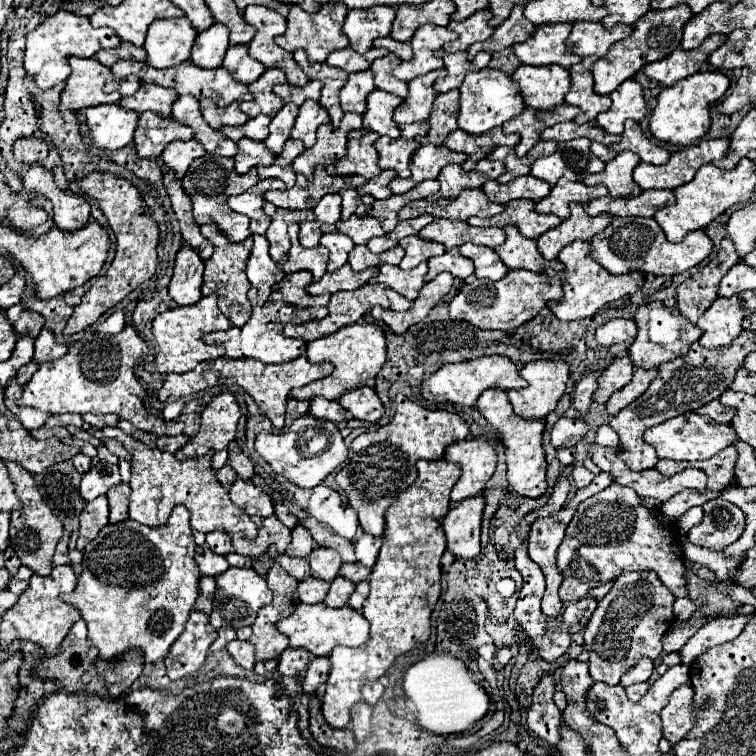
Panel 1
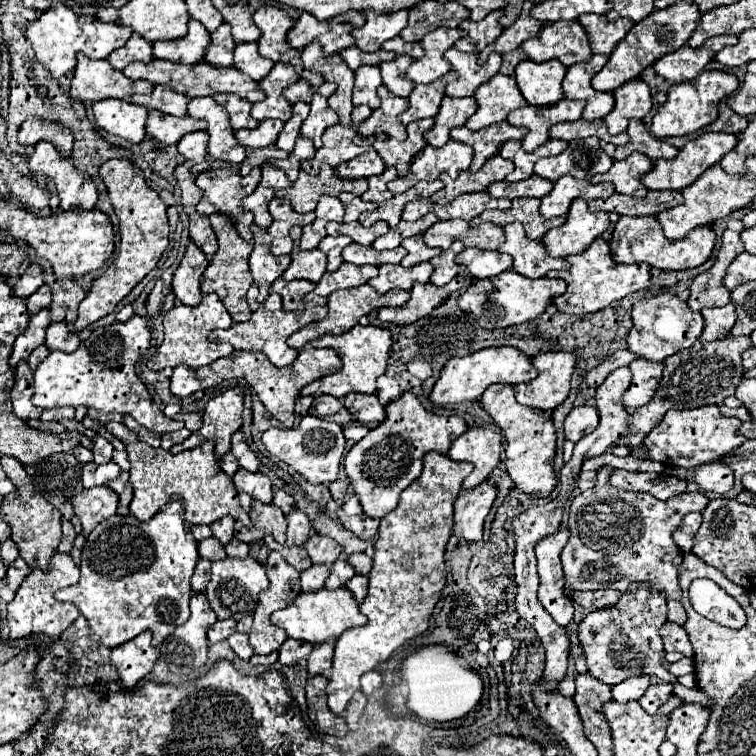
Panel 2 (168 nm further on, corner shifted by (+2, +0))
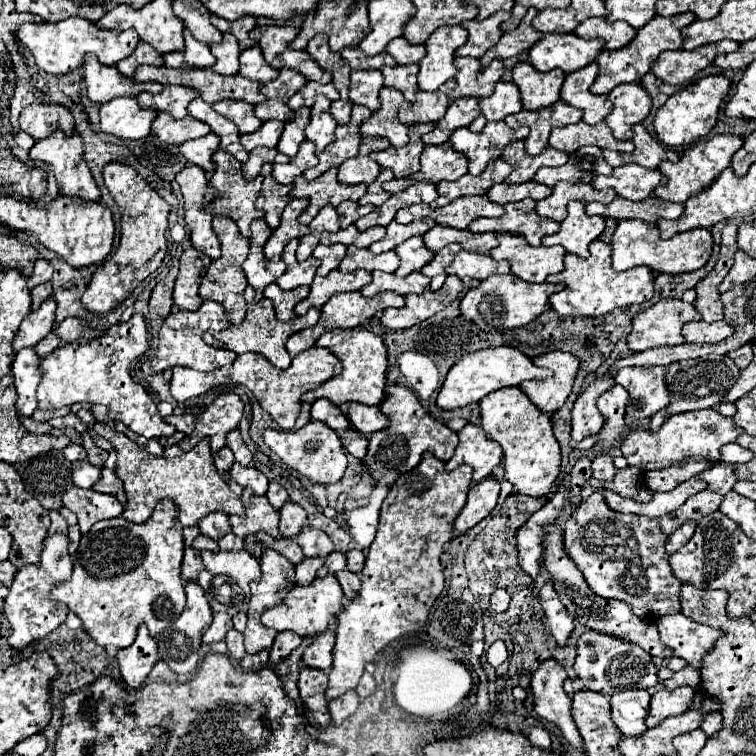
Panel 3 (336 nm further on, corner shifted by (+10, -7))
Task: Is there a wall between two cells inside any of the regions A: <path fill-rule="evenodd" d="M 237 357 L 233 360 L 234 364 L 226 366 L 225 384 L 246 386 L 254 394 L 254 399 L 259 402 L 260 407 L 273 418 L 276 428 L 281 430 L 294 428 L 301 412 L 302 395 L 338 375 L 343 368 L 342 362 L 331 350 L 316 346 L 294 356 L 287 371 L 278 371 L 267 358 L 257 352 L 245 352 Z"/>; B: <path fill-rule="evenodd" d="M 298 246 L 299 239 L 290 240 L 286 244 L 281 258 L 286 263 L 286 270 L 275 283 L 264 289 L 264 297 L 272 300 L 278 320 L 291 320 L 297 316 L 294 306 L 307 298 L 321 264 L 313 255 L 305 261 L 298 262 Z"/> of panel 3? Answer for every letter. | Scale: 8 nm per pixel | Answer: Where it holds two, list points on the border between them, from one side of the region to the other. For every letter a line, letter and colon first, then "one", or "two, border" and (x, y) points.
A: one
B: two, border (275, 282), (285, 290), (301, 285), (310, 285)

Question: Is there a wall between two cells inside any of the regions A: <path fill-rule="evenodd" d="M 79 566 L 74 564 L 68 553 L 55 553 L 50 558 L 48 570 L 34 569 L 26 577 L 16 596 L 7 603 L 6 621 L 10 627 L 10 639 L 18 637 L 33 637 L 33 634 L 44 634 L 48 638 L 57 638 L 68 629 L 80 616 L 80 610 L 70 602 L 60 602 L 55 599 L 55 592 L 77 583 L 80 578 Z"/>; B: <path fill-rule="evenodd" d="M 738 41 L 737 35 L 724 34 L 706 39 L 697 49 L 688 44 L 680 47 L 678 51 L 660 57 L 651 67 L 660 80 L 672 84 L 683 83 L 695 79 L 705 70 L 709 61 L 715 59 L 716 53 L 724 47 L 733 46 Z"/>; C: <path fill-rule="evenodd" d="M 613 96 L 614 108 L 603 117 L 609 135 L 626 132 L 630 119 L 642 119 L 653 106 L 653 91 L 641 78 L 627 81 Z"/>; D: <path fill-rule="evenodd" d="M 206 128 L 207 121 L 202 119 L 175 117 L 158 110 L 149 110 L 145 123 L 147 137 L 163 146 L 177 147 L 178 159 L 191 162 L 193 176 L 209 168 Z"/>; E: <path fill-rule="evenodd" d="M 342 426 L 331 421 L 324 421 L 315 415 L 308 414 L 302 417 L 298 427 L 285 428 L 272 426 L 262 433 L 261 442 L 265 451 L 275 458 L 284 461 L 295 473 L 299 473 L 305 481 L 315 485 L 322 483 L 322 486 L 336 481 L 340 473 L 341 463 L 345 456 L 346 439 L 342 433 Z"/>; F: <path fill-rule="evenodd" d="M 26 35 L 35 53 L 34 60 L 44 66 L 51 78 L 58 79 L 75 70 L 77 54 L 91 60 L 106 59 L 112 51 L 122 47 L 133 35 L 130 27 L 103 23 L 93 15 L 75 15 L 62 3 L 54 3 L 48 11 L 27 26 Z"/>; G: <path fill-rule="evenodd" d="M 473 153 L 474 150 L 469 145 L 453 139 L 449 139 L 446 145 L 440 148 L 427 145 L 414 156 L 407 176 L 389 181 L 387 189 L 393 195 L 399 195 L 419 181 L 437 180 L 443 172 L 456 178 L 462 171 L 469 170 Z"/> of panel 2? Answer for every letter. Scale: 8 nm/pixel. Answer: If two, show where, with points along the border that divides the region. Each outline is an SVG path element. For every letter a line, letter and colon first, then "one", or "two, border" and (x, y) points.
A: one
B: one
C: one
D: two, border (204, 130), (187, 132), (175, 145)
E: one
F: one
G: one

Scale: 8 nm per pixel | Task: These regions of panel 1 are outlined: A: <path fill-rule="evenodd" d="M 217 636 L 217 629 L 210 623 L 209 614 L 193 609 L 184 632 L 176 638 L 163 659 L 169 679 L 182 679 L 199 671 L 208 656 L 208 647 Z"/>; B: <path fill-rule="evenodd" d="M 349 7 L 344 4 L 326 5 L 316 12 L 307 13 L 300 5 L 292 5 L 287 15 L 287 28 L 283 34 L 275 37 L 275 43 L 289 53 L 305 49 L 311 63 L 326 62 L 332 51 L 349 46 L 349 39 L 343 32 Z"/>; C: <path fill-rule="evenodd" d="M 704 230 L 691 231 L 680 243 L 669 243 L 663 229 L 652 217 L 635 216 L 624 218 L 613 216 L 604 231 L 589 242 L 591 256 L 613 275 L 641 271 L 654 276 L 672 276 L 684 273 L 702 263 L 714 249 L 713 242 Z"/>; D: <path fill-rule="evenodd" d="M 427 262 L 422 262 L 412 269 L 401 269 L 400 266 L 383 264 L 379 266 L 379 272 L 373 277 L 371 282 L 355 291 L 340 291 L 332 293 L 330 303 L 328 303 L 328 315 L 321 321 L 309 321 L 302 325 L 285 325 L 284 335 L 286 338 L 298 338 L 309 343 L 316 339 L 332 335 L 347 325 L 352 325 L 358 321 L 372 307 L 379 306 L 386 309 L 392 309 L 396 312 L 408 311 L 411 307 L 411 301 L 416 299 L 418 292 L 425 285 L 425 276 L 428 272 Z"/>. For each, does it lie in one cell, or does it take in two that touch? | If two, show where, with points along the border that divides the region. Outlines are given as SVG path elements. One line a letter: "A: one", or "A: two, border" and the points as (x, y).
A: one
B: one
C: one
D: two, border (371, 281), (383, 283), (410, 301)

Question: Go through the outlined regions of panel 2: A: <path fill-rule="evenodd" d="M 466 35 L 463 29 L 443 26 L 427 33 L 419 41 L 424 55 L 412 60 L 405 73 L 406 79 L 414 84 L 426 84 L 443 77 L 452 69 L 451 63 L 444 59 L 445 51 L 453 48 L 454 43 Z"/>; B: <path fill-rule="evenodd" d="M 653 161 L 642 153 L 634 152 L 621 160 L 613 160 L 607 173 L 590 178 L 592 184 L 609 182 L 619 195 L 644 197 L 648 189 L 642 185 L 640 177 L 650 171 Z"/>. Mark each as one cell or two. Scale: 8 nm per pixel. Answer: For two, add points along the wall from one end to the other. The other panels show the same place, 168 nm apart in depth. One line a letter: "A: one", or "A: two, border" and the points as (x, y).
A: one
B: one

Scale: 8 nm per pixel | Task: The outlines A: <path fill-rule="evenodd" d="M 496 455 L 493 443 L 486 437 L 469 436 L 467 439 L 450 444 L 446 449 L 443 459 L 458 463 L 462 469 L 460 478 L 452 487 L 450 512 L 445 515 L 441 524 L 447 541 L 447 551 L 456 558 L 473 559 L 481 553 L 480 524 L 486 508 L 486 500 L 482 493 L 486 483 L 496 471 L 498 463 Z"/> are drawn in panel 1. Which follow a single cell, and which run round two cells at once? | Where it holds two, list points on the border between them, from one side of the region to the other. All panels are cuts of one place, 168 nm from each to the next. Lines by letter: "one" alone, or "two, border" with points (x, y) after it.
A: two, border (481, 494), (474, 494), (451, 506)

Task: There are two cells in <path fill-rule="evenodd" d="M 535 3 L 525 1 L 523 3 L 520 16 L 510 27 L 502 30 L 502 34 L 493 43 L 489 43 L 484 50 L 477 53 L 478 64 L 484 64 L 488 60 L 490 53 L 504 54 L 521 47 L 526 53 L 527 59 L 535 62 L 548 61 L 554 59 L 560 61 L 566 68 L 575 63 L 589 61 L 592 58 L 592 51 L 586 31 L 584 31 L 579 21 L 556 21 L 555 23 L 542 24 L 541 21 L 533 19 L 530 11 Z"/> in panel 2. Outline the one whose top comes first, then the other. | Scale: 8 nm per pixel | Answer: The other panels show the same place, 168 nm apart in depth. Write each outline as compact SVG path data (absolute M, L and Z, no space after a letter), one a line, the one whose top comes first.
M530 1L523 3L518 19L510 27L503 29L502 34L493 43L489 43L484 50L477 53L478 64L484 64L488 60L490 53L504 54L513 51L521 47L522 42L536 37L543 24L530 16L534 4Z
M577 20L545 23L536 37L522 42L521 48L527 59L535 62L554 59L566 68L589 61L593 54L586 31Z

